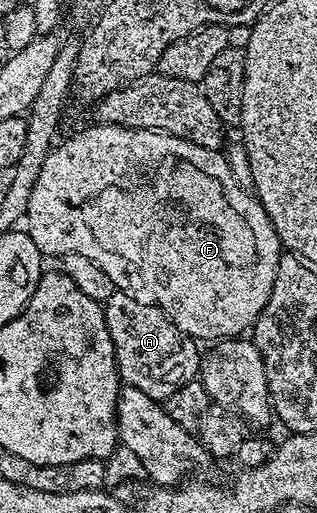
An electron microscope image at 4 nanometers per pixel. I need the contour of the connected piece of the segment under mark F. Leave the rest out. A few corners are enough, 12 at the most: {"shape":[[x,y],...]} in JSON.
{"shape":[[96,122],[24,219],[182,336],[248,333],[283,255],[224,155]]}

